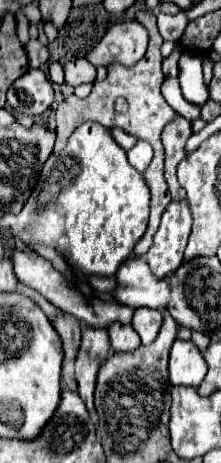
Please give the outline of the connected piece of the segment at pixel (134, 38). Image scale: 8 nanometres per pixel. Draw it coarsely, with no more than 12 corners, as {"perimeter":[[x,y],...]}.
{"perimeter":[[138,21],[112,25],[86,55],[96,67],[132,67],[146,53]]}

